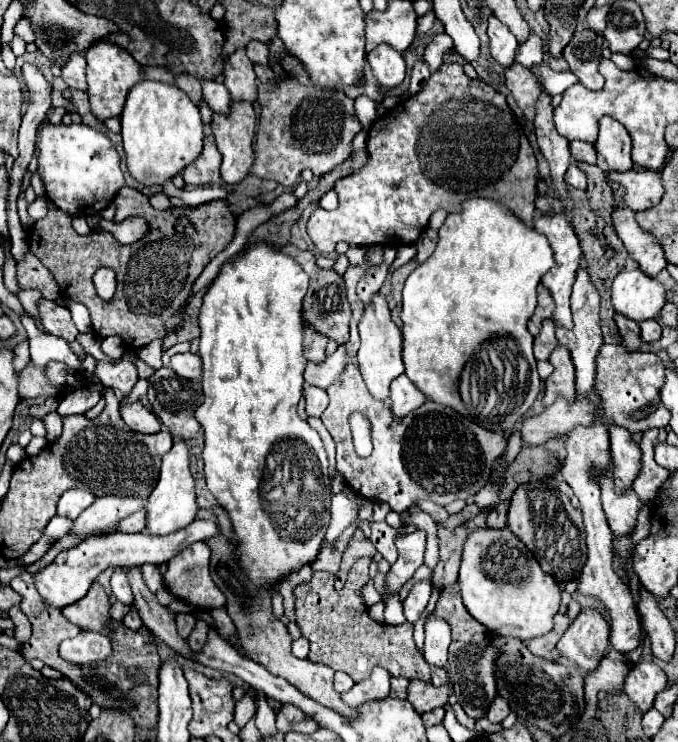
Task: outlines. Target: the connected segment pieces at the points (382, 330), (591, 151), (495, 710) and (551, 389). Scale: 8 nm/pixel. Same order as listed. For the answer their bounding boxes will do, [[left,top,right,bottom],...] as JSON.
[[356,294,404,402],[570,140,596,164],[486,696,510,724],[544,346,574,408]]

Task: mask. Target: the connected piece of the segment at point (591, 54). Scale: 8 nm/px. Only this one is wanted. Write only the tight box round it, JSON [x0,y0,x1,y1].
[564,30,604,90]

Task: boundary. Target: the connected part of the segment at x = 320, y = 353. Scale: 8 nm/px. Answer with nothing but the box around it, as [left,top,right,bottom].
[304,324,328,362]

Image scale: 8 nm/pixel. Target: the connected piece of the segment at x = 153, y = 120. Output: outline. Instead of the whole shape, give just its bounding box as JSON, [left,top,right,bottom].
[122,80,204,186]

